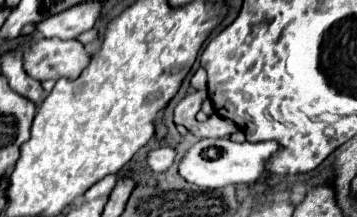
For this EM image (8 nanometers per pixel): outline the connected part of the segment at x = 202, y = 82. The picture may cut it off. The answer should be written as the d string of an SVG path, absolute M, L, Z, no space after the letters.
M198 68L192 76L192 88L196 90L208 90L208 74L204 68Z

